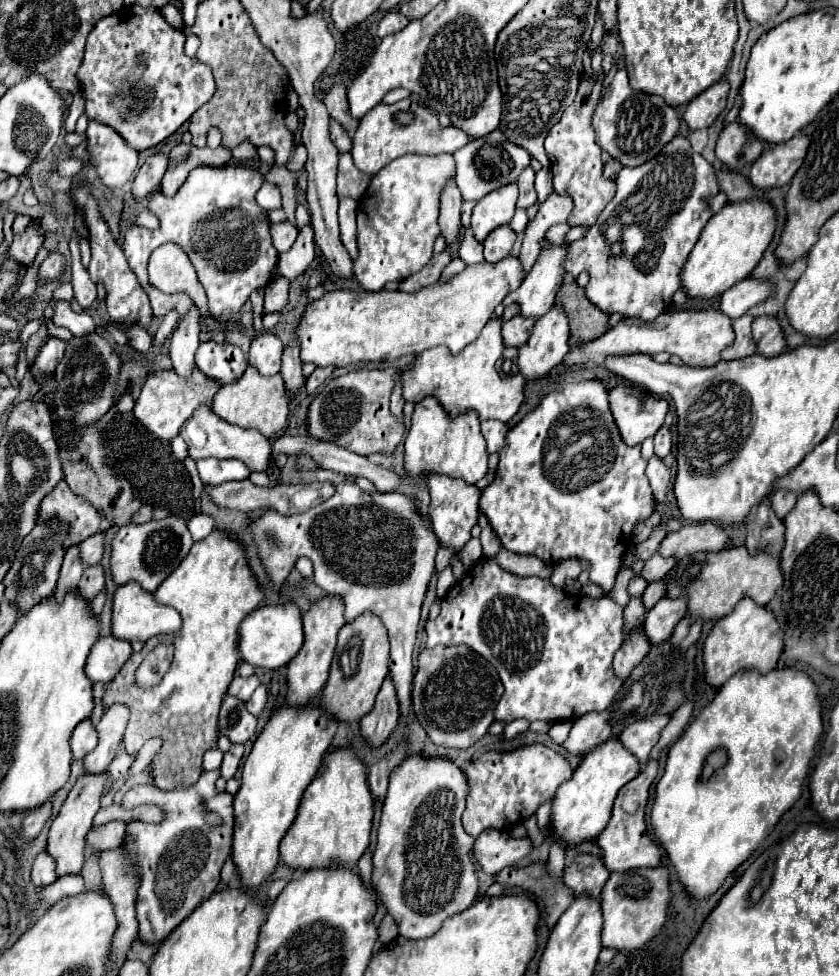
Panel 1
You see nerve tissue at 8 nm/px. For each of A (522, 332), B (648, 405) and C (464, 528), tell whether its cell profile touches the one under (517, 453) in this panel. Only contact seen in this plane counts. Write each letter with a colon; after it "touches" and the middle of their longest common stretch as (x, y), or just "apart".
A: apart
B: touches (616, 423)
C: touches (479, 502)

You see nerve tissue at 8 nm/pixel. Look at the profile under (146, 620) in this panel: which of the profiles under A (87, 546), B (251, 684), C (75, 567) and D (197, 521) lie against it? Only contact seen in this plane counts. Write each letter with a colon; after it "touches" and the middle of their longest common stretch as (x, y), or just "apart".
A: apart
B: apart
C: apart
D: apart

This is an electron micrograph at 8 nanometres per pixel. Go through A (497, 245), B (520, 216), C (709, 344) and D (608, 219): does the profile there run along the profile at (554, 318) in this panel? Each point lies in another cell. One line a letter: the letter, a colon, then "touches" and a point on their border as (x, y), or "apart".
A: apart
B: apart
C: touches (565, 354)
D: apart

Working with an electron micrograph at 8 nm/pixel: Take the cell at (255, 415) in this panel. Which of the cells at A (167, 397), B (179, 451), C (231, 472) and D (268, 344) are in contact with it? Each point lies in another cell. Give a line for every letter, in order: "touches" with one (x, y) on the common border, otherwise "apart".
A: touches (214, 395)
B: apart
C: apart
D: touches (260, 373)

